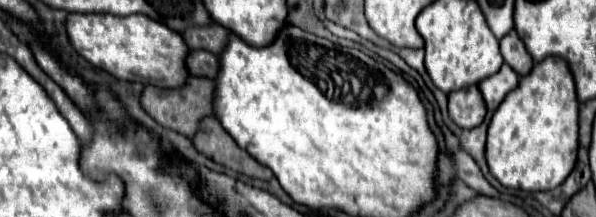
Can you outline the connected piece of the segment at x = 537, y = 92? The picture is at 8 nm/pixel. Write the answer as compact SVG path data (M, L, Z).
M546 57L506 95L488 127L486 159L490 173L506 187L548 191L574 169L578 155L578 97L574 77L564 59Z

